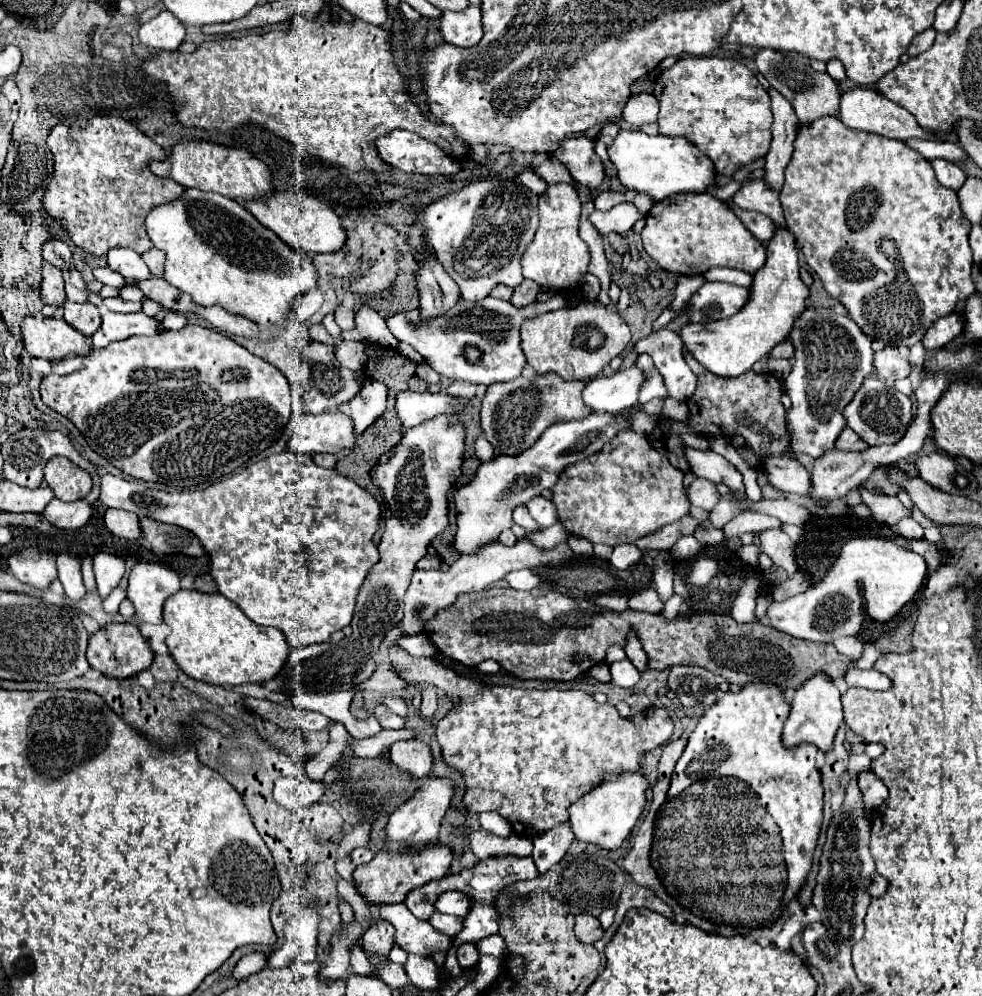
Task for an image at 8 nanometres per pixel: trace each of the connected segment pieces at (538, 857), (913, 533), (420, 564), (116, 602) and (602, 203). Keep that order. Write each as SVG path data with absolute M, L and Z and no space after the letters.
M569 823L557 825L549 831L545 831L545 835L537 835L535 837L535 849L533 849L533 861L537 865L539 875L547 873L553 865L557 865L561 861L561 857L567 853L569 845L573 841L573 833L569 831Z
M911 517L901 519L901 521L895 525L895 531L897 531L897 535L907 537L907 539L925 539L925 537L923 537L923 527L921 527L915 519L911 519Z
M429 553L421 561L417 561L417 569L439 569L439 565L441 565L441 557L435 553Z
M117 587L117 589L115 589L115 591L105 599L103 609L105 609L107 613L117 613L117 609L119 609L119 605L121 605L123 599L125 599L125 591Z
M603 191L603 193L599 193L597 199L593 199L593 203L595 203L595 207L599 211L609 211L613 205L623 203L623 201L625 201L625 195L623 193L615 193L615 191Z

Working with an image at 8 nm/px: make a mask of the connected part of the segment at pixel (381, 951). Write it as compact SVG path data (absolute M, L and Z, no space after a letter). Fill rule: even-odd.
M387 921L377 923L377 927L371 927L369 931L365 931L359 945L367 957L389 955L391 947L393 947L393 925Z

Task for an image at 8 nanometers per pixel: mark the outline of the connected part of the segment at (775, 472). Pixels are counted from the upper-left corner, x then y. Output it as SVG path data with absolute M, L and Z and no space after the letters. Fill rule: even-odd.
M775 455L775 457L769 457L765 459L765 473L769 475L769 483L783 491L783 493L797 493L797 495L809 495L811 489L813 489L813 483L811 483L811 473L809 469L795 457L791 455Z

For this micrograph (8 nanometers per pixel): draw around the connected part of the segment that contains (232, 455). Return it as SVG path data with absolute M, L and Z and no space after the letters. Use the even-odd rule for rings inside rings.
M185 325L179 331L161 331L151 337L129 337L125 341L111 343L107 349L93 349L91 357L69 357L65 361L55 361L53 371L43 377L41 383L41 397L43 401L57 413L65 415L89 441L93 451L97 451L103 459L125 471L127 475L141 479L141 481L151 481L151 483L163 483L179 489L191 489L191 487L207 487L221 477L233 473L235 469L247 465L251 459L255 459L261 451L271 447L283 433L285 425L289 423L291 417L291 393L289 393L289 383L285 375L273 367L271 363L255 357L249 353L245 347L237 345L229 337L211 331L201 325Z

